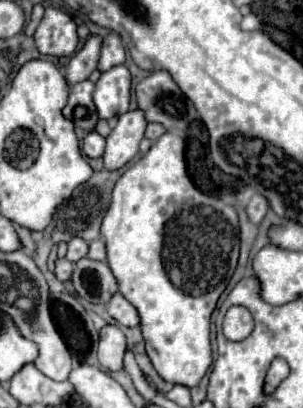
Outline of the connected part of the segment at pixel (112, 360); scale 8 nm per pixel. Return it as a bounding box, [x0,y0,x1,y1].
[98,325,126,371]

